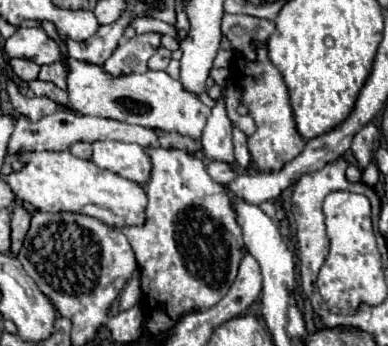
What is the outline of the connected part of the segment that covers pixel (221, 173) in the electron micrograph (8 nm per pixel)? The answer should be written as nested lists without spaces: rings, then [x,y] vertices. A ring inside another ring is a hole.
[[[210,162],[206,172],[210,174],[212,180],[216,180],[218,184],[228,184],[236,178],[236,170],[224,162]]]

